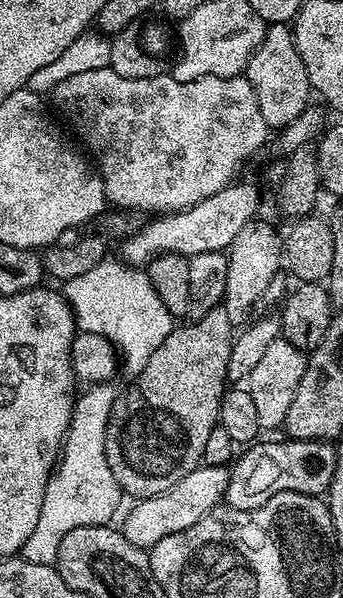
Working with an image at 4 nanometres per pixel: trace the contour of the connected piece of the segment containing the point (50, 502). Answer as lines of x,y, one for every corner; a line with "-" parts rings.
103,382
85,389
86,393
79,395
74,401
72,418
66,431
66,438
62,441
62,451
50,473
50,481
44,490
44,502
40,506
40,518
36,518
36,530
28,534
28,542
24,542
20,553
21,559
33,564
53,565
58,558
60,542
68,530
76,530
80,526
96,526
97,524
109,525
118,508
118,503
124,500
124,493
118,487
116,478
112,478
112,470
108,467
106,457
106,427
110,417
110,408
114,404
116,395
115,385
110,382

